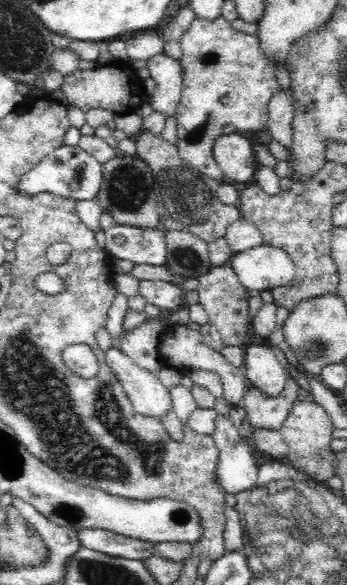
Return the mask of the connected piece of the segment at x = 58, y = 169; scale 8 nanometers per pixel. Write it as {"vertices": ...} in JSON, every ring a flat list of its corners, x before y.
{"vertices":[[63,145,39,161,31,171,19,179,16,190,27,195,43,192,56,194,60,200,95,200,103,183,103,165,78,145]]}

